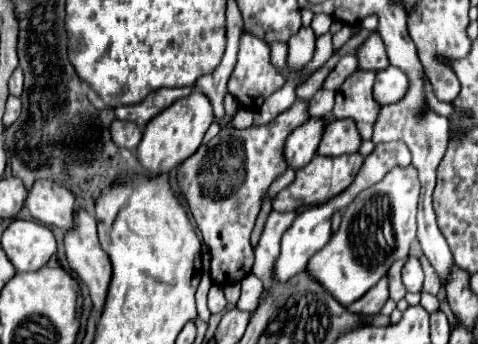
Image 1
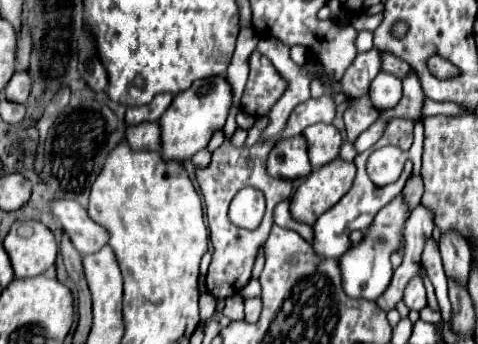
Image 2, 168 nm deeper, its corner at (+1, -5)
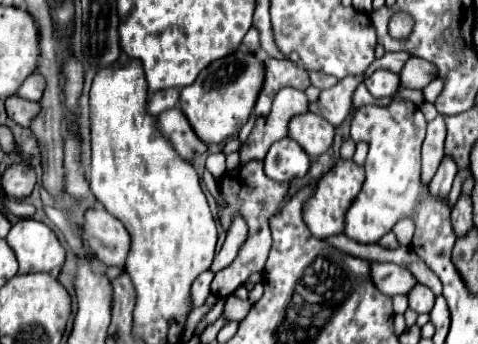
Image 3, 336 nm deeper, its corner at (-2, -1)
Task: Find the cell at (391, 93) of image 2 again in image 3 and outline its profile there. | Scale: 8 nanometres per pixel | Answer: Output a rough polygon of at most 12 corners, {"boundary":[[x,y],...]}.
{"boundary":[[379,69],[365,81],[377,99],[399,91],[399,75]]}

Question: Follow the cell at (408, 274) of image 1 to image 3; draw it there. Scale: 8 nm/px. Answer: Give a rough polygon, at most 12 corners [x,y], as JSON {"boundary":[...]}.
{"boundary":[[421,283],[409,293],[409,307],[429,313],[435,301],[431,289]]}

